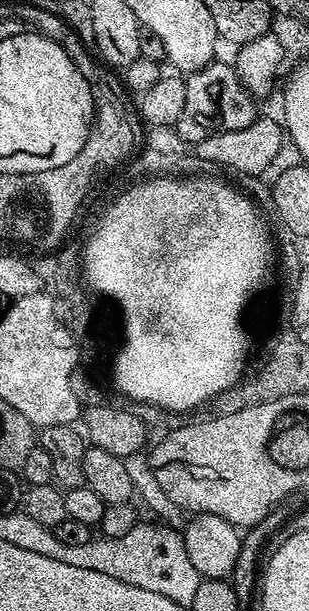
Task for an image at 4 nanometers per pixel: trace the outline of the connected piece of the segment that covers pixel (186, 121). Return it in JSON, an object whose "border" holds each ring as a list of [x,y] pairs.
{"border":[[[214,61],[197,71],[188,72],[184,76],[187,85],[187,97],[183,104],[183,114],[179,116],[176,130],[186,145],[196,145],[215,133],[223,133],[231,129],[247,129],[253,120],[258,118],[255,100],[247,93],[247,89],[239,81],[236,70],[220,61]]]}

